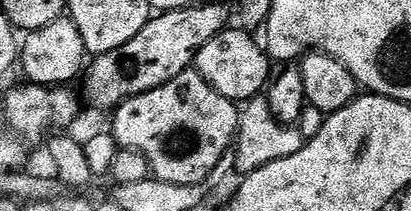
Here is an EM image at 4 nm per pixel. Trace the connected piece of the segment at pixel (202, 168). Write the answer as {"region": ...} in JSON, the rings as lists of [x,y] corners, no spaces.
{"region":[[[197,69],[185,70],[152,92],[121,102],[113,111],[112,133],[123,150],[134,150],[147,158],[153,177],[168,184],[200,184],[220,164],[238,133],[240,110],[216,88],[209,86]]]}

